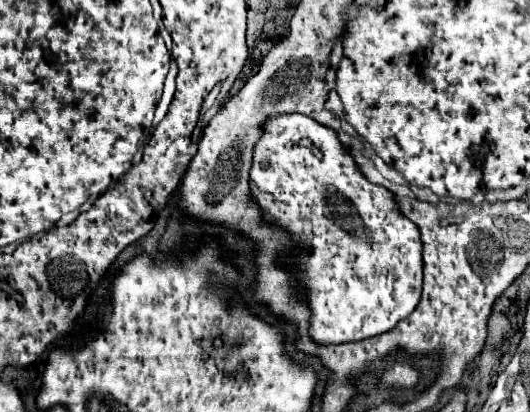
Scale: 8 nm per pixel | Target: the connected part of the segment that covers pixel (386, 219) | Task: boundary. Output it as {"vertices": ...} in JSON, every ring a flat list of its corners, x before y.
{"vertices":[[284,113,284,115,276,115,276,117,266,119,264,127,262,127,262,135,254,147,250,177,252,177,250,197,258,203,264,221,268,225,274,225,274,227,286,231,290,241,292,241,292,247,280,251,278,263,290,273,290,287,296,291,296,297,306,299,308,309,312,311,312,319,308,321,310,323,308,335,314,343,340,345,340,343,362,341,362,339,368,339,368,337,374,337,374,335,380,335,380,333,394,329,398,321,402,321,404,317,408,317,416,309,416,305,420,301,420,293,422,293,422,241,418,237,418,227,412,221,406,221,402,217,402,213,398,213,398,205,394,205,394,197,390,197,390,191,366,181,360,175,360,171,356,169,346,147,338,141,338,137,332,129,316,123,314,119,310,119,306,115,298,115,298,113,294,113,294,115]]}

